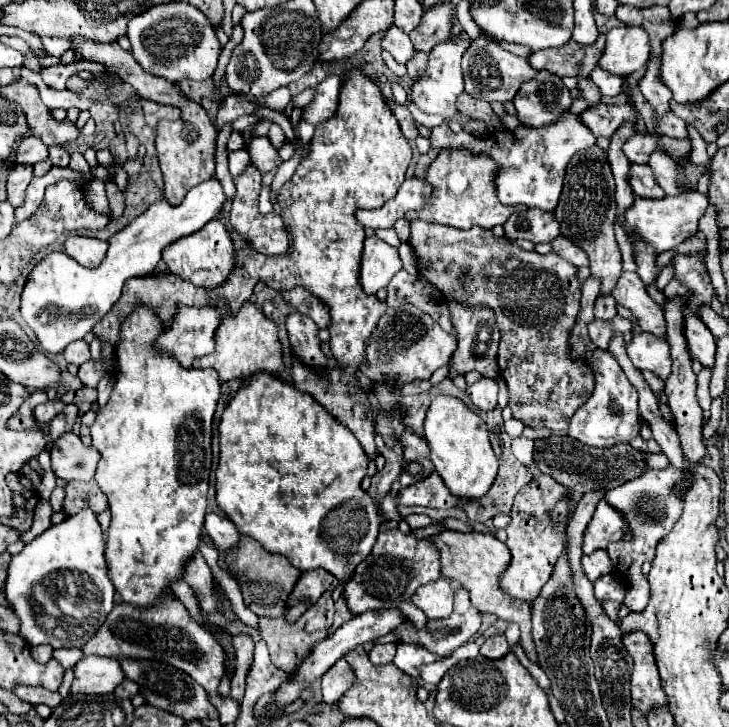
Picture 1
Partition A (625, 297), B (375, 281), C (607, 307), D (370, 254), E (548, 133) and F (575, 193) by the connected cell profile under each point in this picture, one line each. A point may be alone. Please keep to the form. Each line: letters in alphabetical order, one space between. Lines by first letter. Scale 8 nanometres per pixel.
A
B D
C
E
F

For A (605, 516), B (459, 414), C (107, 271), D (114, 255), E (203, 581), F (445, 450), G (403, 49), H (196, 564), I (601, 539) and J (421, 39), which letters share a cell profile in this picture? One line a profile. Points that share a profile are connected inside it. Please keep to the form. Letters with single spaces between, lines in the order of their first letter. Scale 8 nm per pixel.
A I
B F
C D
E H
G
J

